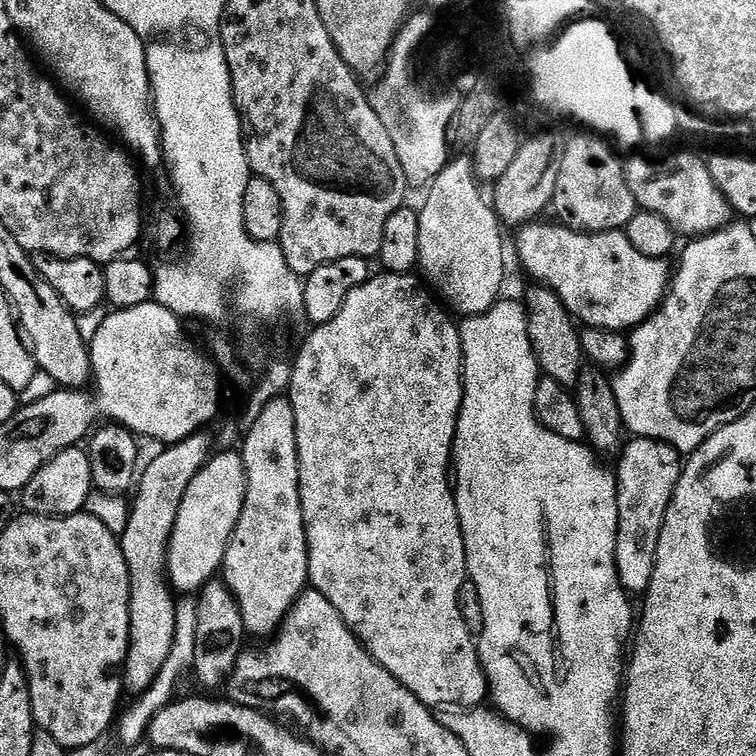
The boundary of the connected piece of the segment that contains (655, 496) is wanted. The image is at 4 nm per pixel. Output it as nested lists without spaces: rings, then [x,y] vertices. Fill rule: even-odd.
[[[632,438],[623,445],[619,460],[620,468],[615,469],[616,501],[618,502],[618,542],[616,543],[618,578],[625,592],[644,594],[647,593],[650,582],[654,578],[654,566],[658,558],[658,538],[664,525],[666,510],[674,498],[674,490],[680,481],[682,456],[676,449],[670,447],[669,444],[663,444],[660,440]]]

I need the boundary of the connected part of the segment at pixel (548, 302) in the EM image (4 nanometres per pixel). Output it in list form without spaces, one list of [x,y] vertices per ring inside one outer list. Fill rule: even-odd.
[[[543,285],[529,287],[524,299],[526,305],[527,336],[530,338],[532,353],[536,356],[543,375],[554,378],[566,389],[573,389],[584,367],[580,332],[568,308],[555,291]]]

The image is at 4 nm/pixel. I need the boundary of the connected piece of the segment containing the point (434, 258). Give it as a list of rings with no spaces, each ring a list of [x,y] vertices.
[[[464,154],[457,158],[449,159],[440,173],[434,178],[434,182],[428,185],[424,205],[419,205],[420,221],[418,222],[418,250],[420,258],[419,267],[424,267],[423,275],[428,275],[427,283],[453,309],[464,312],[465,317],[477,316],[483,312],[489,312],[493,304],[500,300],[499,286],[502,281],[502,240],[505,233],[502,229],[502,221],[496,215],[495,207],[484,201],[480,193],[481,185],[476,179],[476,167],[472,165],[471,155]]]

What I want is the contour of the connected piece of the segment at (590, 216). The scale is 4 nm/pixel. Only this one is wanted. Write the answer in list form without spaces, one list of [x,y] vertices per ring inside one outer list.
[[[576,136],[573,140],[569,139],[564,146],[562,170],[558,170],[558,186],[554,190],[550,208],[551,211],[556,211],[555,219],[563,227],[572,228],[575,232],[621,231],[627,229],[638,211],[634,194],[630,194],[630,186],[624,177],[624,164],[608,149],[609,141],[604,140],[599,140],[596,136]]]

